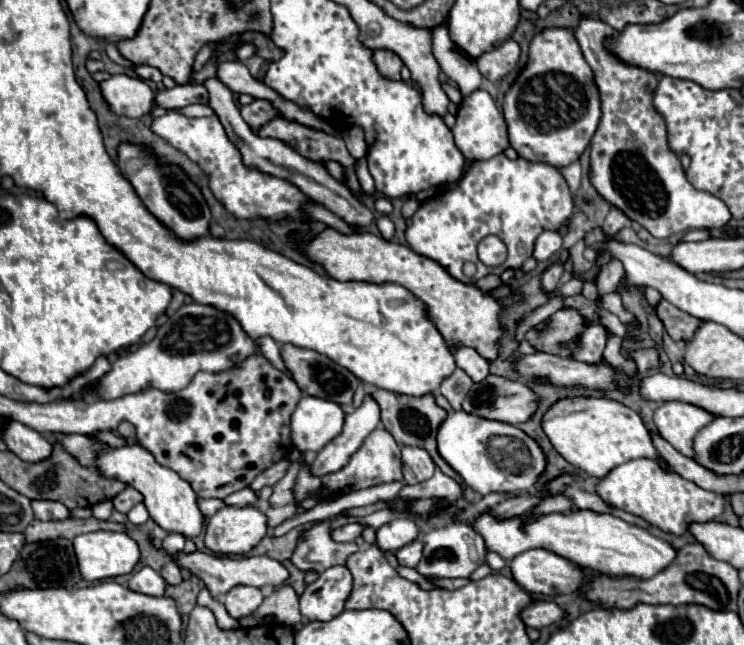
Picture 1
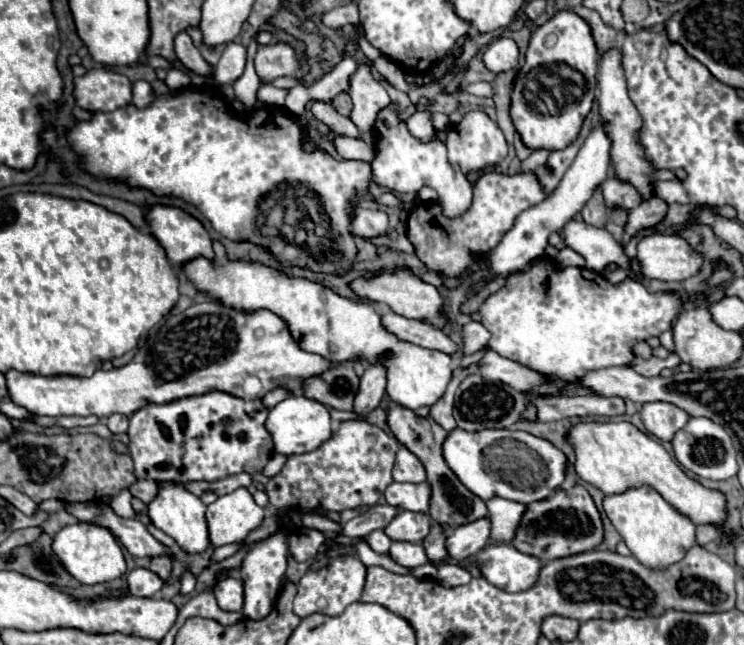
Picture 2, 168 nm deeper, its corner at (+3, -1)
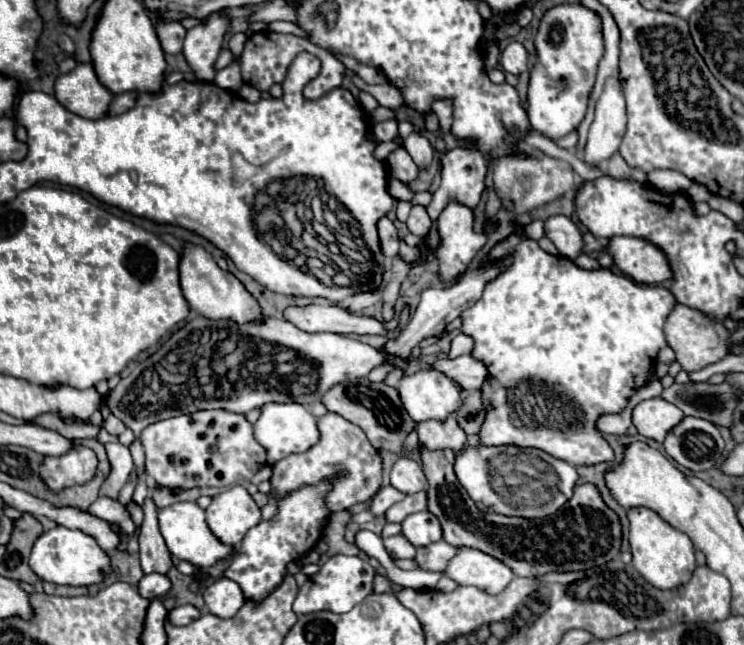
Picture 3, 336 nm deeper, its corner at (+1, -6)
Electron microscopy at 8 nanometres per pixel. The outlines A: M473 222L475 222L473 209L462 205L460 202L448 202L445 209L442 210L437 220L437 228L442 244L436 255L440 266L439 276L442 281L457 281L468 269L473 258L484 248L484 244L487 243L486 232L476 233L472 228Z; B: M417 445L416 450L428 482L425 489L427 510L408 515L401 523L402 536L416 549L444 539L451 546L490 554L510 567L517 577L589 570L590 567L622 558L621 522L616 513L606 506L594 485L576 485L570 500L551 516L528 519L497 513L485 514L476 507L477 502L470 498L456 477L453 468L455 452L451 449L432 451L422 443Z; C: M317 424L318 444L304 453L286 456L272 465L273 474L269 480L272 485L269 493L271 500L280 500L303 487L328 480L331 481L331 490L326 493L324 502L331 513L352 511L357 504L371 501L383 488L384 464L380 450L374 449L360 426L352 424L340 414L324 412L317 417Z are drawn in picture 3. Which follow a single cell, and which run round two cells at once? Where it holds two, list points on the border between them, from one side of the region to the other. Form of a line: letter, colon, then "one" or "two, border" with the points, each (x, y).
A: one
B: two, border (426, 511), (429, 511), (439, 522), (443, 538)
C: one

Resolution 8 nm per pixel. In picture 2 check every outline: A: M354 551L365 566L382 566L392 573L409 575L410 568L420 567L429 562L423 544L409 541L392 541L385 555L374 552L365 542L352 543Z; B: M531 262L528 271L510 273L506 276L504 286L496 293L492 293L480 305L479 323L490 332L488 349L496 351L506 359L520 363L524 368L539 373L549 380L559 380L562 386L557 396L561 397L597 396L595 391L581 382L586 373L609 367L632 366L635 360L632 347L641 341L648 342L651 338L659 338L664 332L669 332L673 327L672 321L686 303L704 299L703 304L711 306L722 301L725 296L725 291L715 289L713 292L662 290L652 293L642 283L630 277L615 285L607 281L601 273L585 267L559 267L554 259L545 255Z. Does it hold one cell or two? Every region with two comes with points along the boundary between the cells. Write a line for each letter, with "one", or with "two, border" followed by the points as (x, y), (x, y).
A: two, border (387, 553), (396, 563), (409, 568)
B: one

